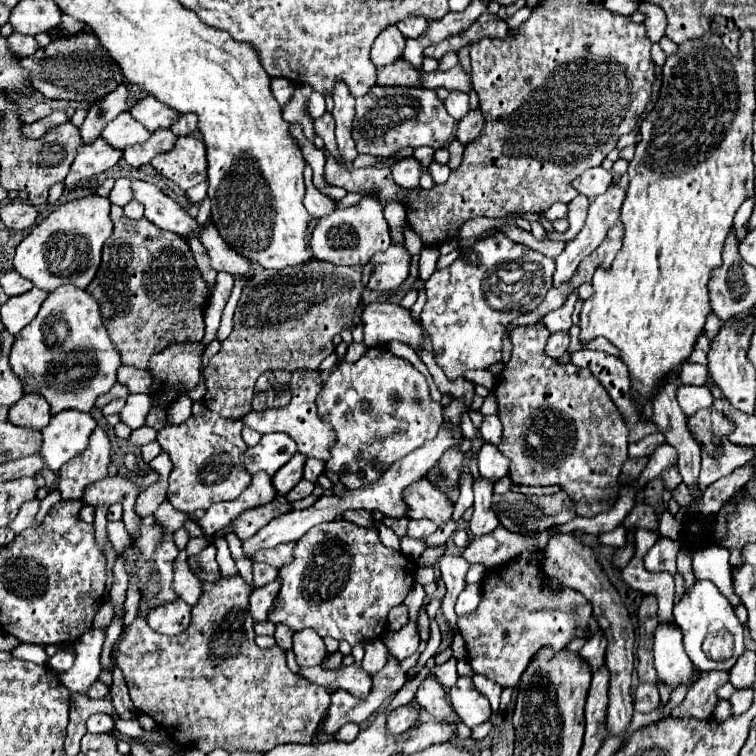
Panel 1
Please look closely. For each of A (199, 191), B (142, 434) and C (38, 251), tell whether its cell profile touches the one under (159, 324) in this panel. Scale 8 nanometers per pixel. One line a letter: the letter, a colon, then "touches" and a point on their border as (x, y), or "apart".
A: apart
B: apart
C: touches (103, 244)

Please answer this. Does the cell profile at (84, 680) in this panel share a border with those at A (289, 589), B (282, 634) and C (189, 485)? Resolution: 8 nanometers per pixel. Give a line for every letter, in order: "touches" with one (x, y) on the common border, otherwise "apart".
A: apart
B: apart
C: apart

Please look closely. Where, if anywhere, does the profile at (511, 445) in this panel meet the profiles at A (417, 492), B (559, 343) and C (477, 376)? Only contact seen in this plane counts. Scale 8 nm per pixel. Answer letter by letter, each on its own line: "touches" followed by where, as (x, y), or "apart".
A: apart
B: touches (546, 351)
C: touches (496, 385)

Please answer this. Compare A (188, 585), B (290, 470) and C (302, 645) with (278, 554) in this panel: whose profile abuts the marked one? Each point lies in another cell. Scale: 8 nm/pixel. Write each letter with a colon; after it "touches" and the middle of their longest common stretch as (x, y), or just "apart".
A: apart
B: apart
C: apart

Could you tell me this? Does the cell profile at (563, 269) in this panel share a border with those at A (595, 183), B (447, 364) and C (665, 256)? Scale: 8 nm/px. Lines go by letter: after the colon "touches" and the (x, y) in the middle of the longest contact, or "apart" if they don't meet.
A: touches (603, 192)
B: touches (553, 273)
C: touches (622, 205)

